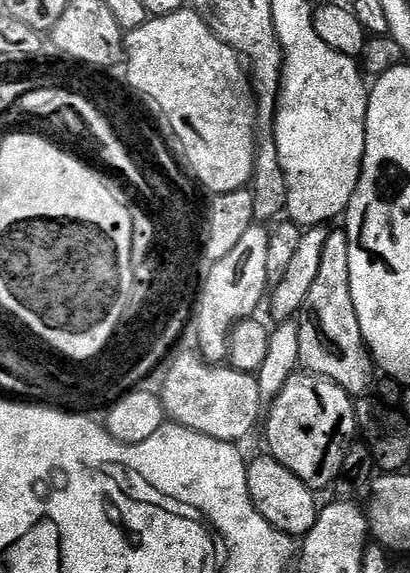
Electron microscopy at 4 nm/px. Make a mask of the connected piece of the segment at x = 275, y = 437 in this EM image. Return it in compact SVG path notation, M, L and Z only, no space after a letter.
M296 373L293 378L287 382L285 389L281 389L281 393L271 404L269 404L269 410L265 415L265 423L267 419L267 447L266 450L269 454L274 457L277 461L281 461L281 465L285 465L285 469L289 473L293 473L293 477L297 477L306 487L311 488L312 491L319 493L322 492L322 487L330 488L334 484L335 478L341 473L343 468L343 462L347 456L347 450L353 445L351 438L356 438L357 435L357 424L355 421L355 404L356 400L352 396L348 395L346 391L342 391L336 383L329 383L326 379L318 379L316 375L308 375L306 373Z

